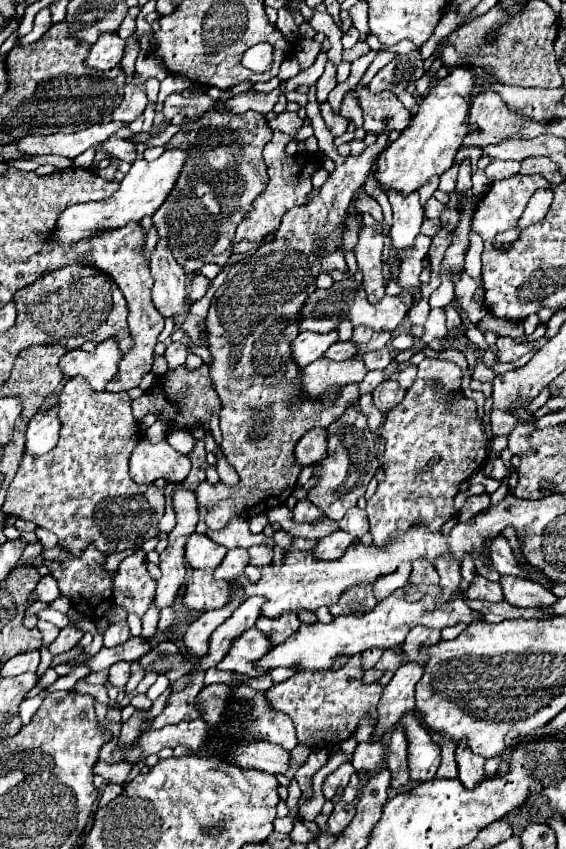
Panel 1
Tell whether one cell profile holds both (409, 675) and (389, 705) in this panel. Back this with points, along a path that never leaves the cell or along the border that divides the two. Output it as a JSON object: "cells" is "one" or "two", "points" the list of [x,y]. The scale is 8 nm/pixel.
{"cells":"one","points":[[388,703]]}

